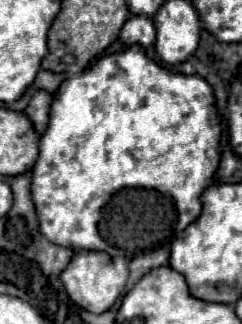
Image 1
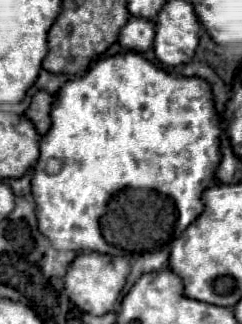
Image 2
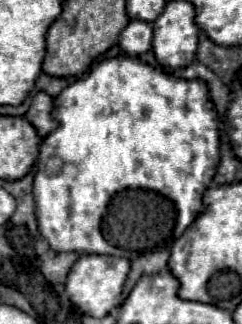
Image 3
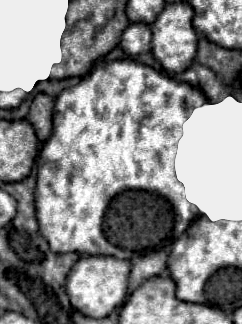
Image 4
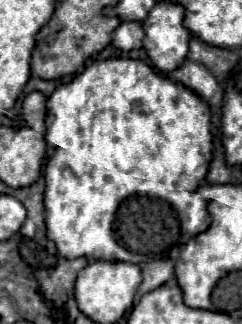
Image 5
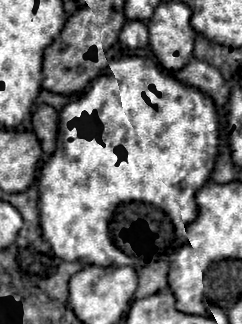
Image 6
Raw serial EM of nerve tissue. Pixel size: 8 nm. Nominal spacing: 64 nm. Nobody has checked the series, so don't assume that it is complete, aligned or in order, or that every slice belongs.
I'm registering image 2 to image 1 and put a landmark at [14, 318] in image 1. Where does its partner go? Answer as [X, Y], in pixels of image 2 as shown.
[14, 318]

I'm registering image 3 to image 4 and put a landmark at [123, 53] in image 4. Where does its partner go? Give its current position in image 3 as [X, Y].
[123, 53]

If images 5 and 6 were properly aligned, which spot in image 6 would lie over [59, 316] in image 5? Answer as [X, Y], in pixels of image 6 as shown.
[53, 319]

